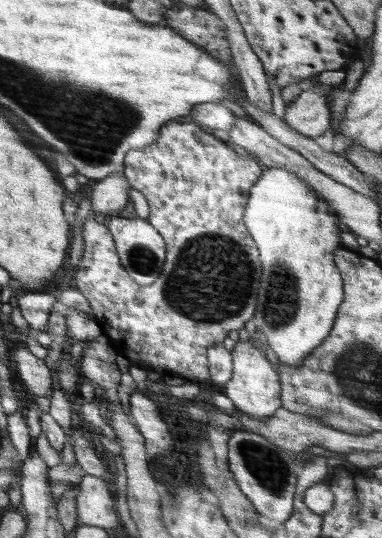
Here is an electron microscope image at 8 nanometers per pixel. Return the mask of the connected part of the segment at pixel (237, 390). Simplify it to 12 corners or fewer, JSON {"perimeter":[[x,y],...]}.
{"perimeter":[[237,341],[225,396],[239,411],[271,417],[282,386],[271,362]]}

